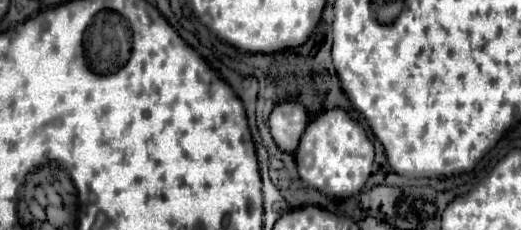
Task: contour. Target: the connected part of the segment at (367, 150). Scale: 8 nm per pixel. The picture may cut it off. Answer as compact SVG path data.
M333 107L309 121L303 139L295 149L295 161L305 185L315 187L329 197L351 197L363 189L367 177L373 173L373 143L361 123L351 119L345 109Z

